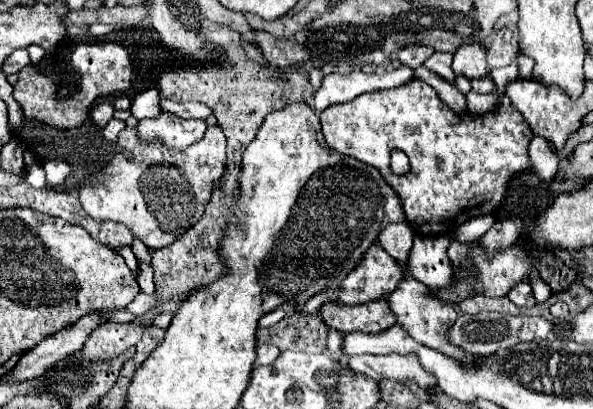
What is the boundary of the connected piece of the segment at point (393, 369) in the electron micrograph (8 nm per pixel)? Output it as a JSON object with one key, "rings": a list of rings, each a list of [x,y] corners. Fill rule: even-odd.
{"rings":[[[387,354],[387,356],[351,356],[349,358],[349,368],[357,374],[363,374],[371,380],[413,380],[415,384],[419,384],[421,388],[429,388],[435,386],[435,378],[425,372],[417,358],[411,356],[401,356],[401,354]]]}

